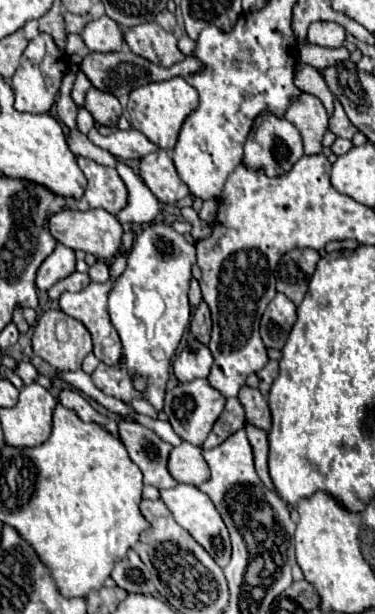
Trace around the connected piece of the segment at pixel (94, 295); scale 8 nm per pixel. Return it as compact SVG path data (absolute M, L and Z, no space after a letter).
M126 232L126 234L122 236L120 254L118 254L118 256L112 260L112 264L110 264L110 280L108 280L108 282L104 282L104 284L92 282L88 288L84 288L82 292L74 292L74 294L72 294L72 292L64 292L64 294L60 296L60 300L58 300L62 312L66 312L68 316L80 320L80 322L88 328L88 332L92 334L92 342L94 342L94 356L96 356L100 362L108 364L108 366L118 366L118 364L122 362L122 342L120 342L120 336L118 336L118 332L116 332L116 328L112 326L110 316L108 316L108 294L112 292L112 288L114 288L114 284L116 284L116 278L126 270L126 258L128 258L128 254L130 254L132 242L134 242L132 232Z

